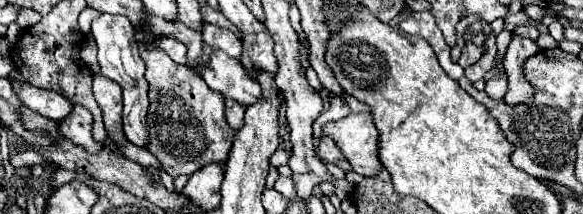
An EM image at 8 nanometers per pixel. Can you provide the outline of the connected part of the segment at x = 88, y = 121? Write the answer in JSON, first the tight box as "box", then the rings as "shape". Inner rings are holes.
{"box":[57,104,101,150],"shape":[[[73,104],[71,112],[57,122],[61,134],[71,142],[77,142],[77,146],[85,146],[87,150],[101,150],[101,144],[93,142],[93,136],[89,134],[91,126],[93,126],[93,118],[89,110],[85,110],[79,104]]]}

